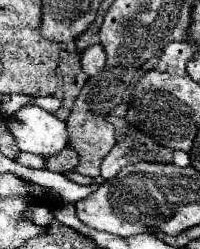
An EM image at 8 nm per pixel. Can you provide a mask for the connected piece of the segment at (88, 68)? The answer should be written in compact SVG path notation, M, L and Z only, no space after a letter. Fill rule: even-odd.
M93 44L93 46L85 48L83 56L81 56L83 72L89 76L97 76L105 68L105 60L107 60L107 54L101 44Z

